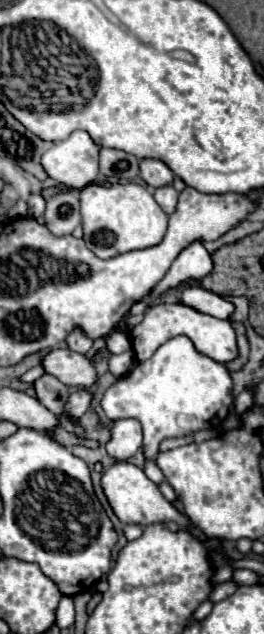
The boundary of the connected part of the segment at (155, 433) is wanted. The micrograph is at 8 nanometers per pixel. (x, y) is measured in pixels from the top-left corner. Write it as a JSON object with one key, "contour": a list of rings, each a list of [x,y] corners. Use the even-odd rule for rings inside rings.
{"contour":[[[186,336],[170,338],[152,358],[138,362],[136,368],[108,388],[102,398],[102,410],[110,420],[136,418],[144,428],[144,474],[160,484],[164,474],[156,466],[158,446],[164,438],[186,436],[202,428],[218,428],[232,406],[232,378],[222,362],[214,362],[194,350]]]}

